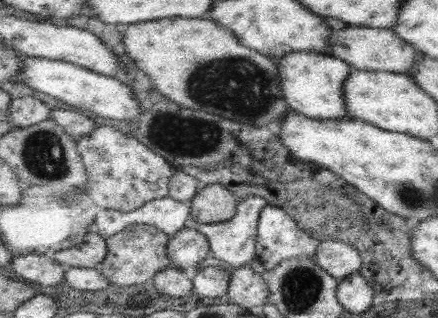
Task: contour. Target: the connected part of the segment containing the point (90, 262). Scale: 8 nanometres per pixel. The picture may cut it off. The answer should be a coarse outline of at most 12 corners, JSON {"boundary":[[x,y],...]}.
{"boundary":[[87,233],[55,260],[77,268],[95,268],[108,256],[108,242]]}

